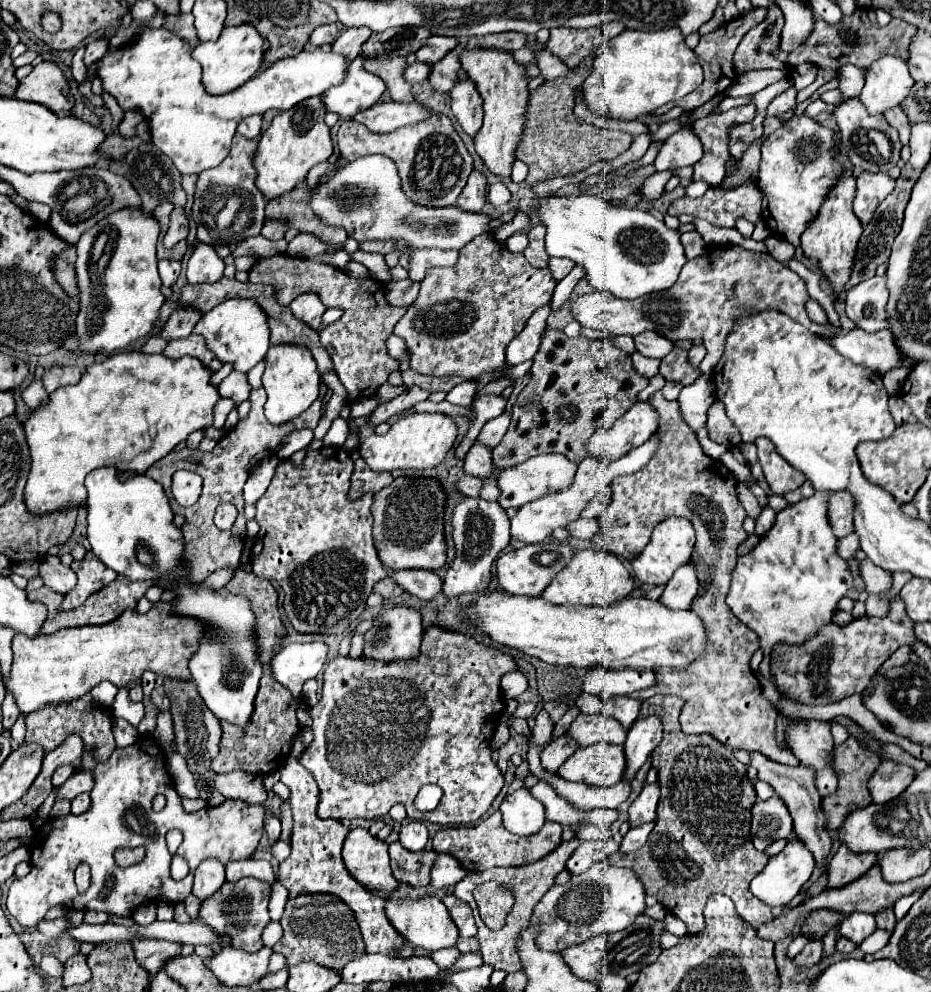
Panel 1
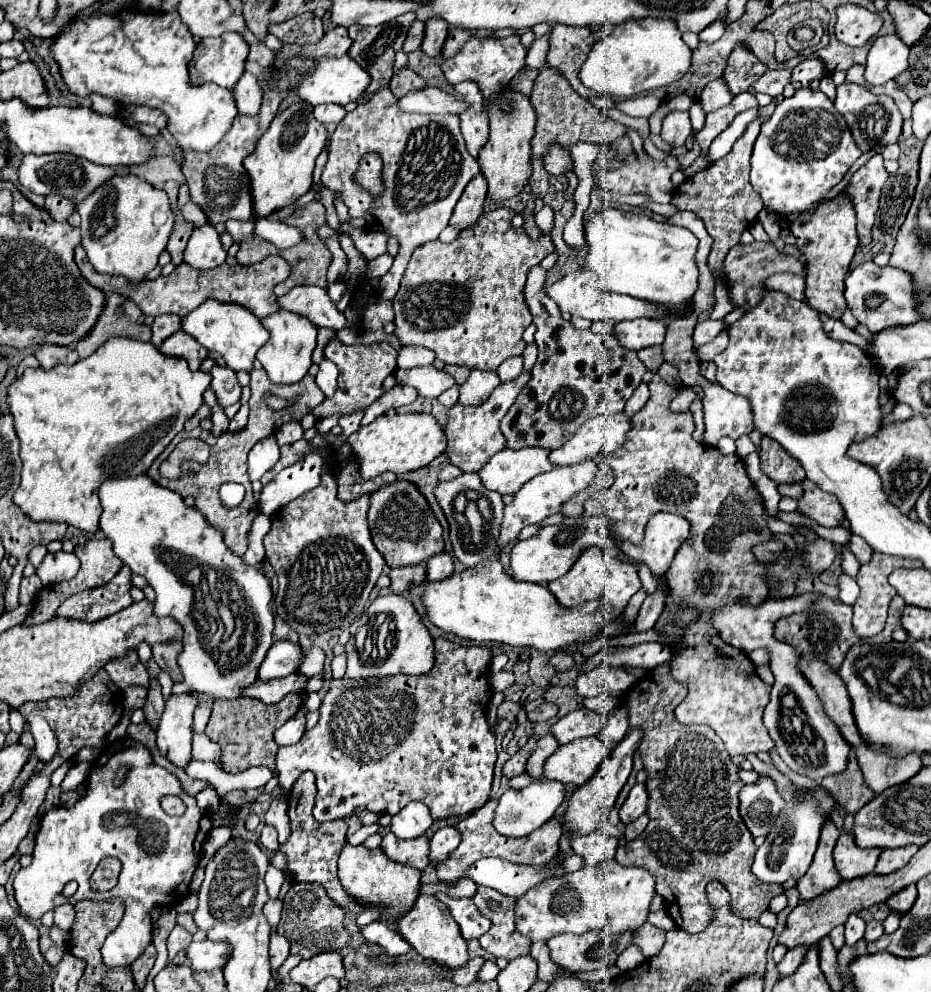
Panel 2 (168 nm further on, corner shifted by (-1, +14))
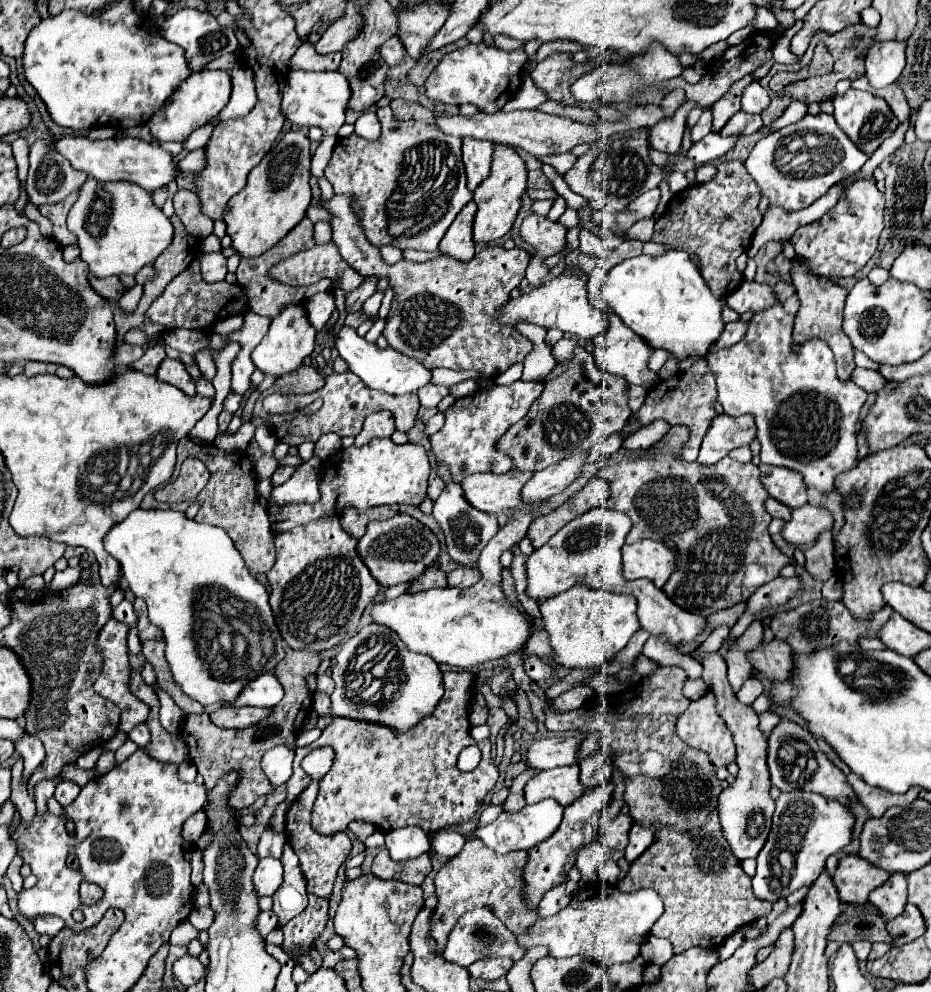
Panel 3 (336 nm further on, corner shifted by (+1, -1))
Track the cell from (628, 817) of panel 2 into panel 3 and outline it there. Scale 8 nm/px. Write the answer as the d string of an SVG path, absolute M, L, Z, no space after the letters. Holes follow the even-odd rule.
M619 814L605 830L605 846L615 848L615 850L625 850L625 846L629 842L631 826L633 826L633 818L629 814Z

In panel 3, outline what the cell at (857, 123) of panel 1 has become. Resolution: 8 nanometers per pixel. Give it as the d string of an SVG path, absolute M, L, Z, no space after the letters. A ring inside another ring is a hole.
M847 90L843 96L835 96L833 98L833 106L835 106L835 120L841 126L841 130L855 142L855 146L859 150L863 150L867 156L871 156L885 138L889 138L895 128L899 126L899 120L893 116L891 108L887 106L885 100L881 100L879 96L873 96L871 92L861 92L861 90Z

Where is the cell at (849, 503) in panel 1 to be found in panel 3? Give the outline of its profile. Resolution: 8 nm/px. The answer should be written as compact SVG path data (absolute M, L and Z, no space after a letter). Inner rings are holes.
M803 504L793 510L793 518L783 528L783 538L791 544L813 544L821 532L833 528L833 514L827 508Z

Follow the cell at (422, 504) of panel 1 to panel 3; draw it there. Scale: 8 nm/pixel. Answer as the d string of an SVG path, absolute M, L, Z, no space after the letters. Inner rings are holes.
M399 512L397 516L391 516L389 520L369 524L365 536L357 544L357 552L367 564L373 578L381 586L389 588L401 582L411 582L417 576L421 576L425 568L433 566L439 558L439 540L419 520L411 518L409 514Z

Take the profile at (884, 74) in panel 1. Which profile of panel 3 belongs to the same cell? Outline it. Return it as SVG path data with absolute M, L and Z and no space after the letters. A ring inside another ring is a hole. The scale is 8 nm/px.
M877 42L867 54L867 78L873 88L893 84L905 68L905 42Z

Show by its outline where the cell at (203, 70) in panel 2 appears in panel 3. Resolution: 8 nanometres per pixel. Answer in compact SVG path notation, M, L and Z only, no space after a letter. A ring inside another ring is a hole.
M207 70L205 72L193 72L179 88L173 92L173 96L165 102L161 116L153 116L149 120L149 128L155 140L165 142L165 140L175 140L183 142L197 126L207 124L213 116L217 116L225 104L229 102L231 96L231 76L227 70Z

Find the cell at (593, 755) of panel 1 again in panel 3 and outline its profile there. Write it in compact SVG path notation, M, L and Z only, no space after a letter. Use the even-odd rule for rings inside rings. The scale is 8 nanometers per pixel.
M579 764L561 766L533 776L525 786L525 802L535 804L545 798L555 798L561 806L569 806L583 792L585 788L581 788Z

